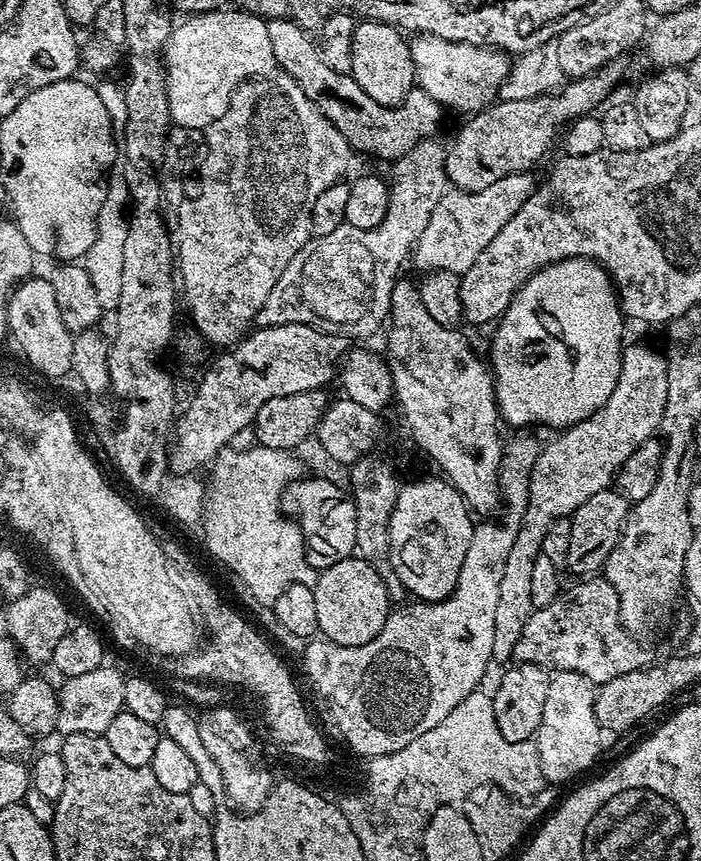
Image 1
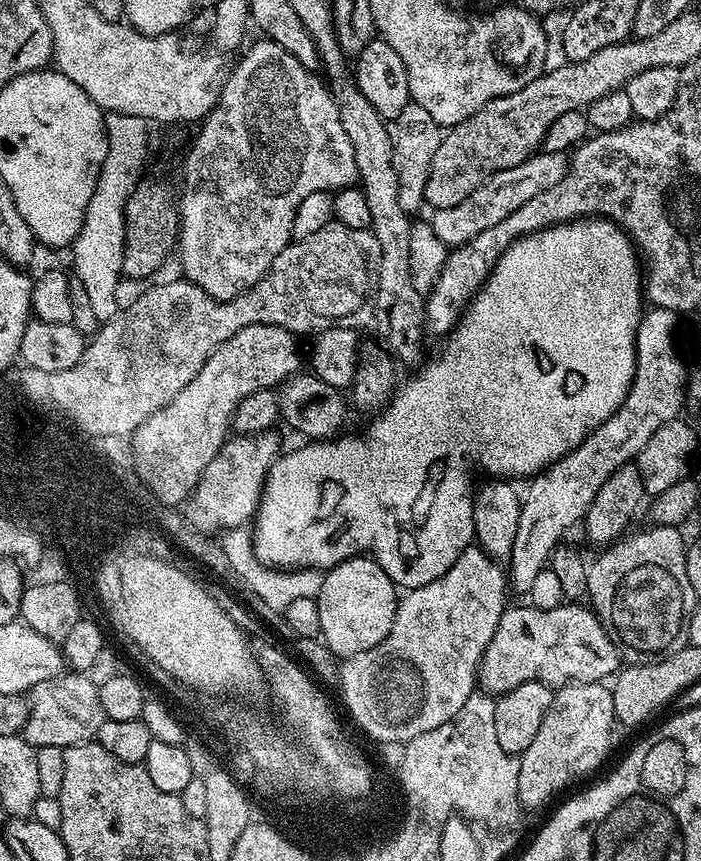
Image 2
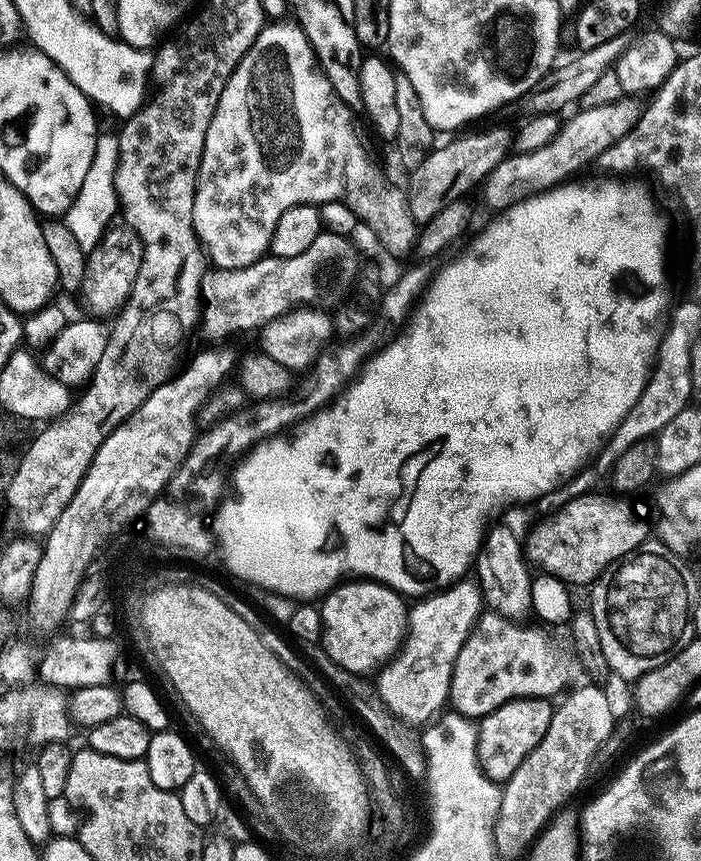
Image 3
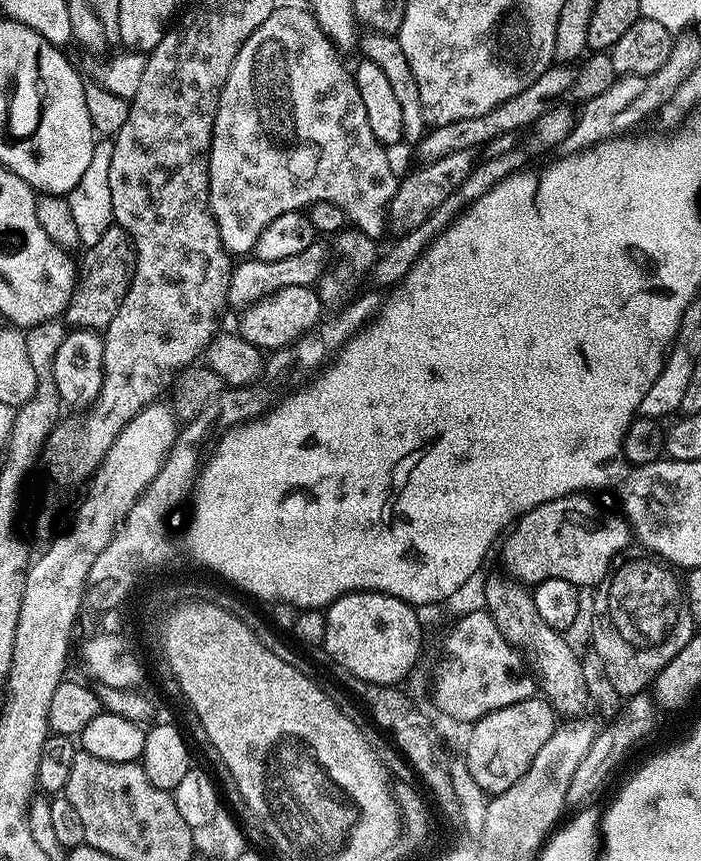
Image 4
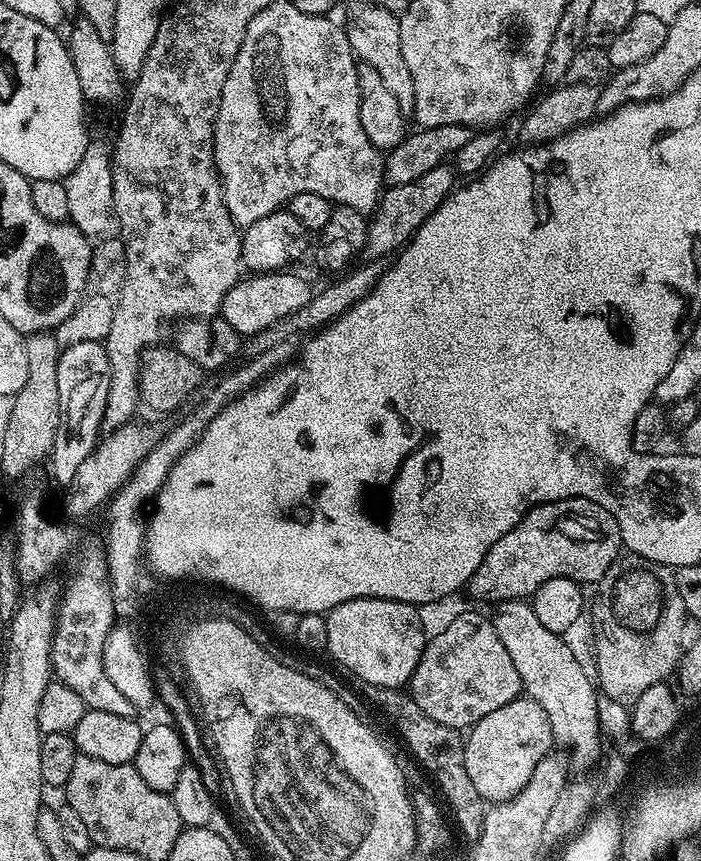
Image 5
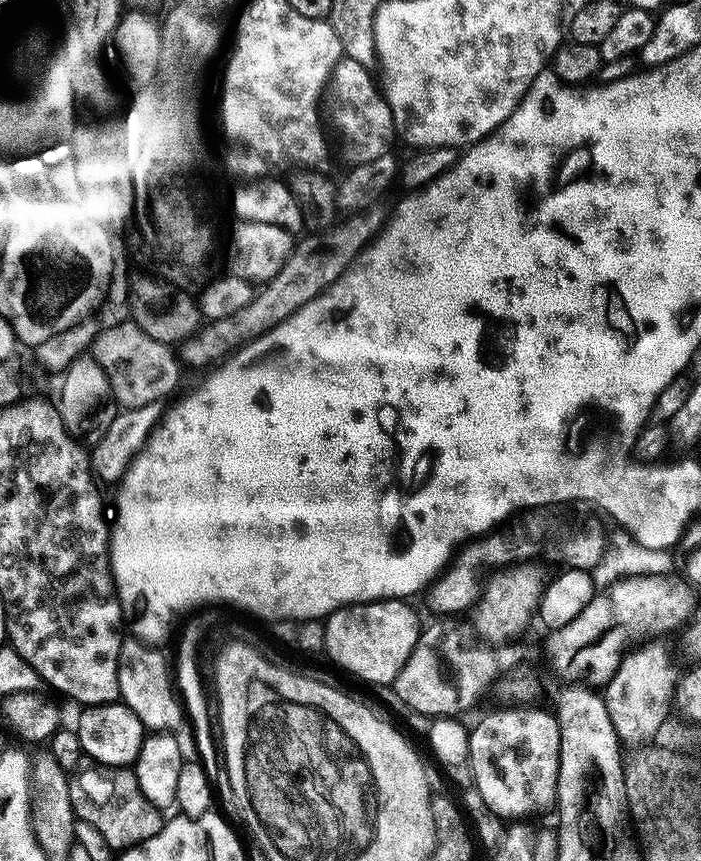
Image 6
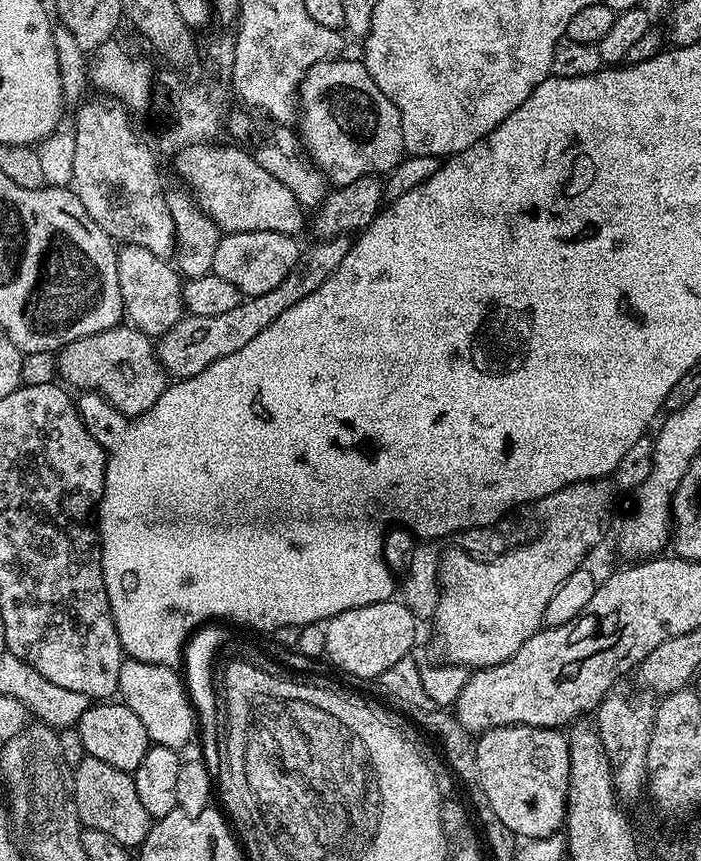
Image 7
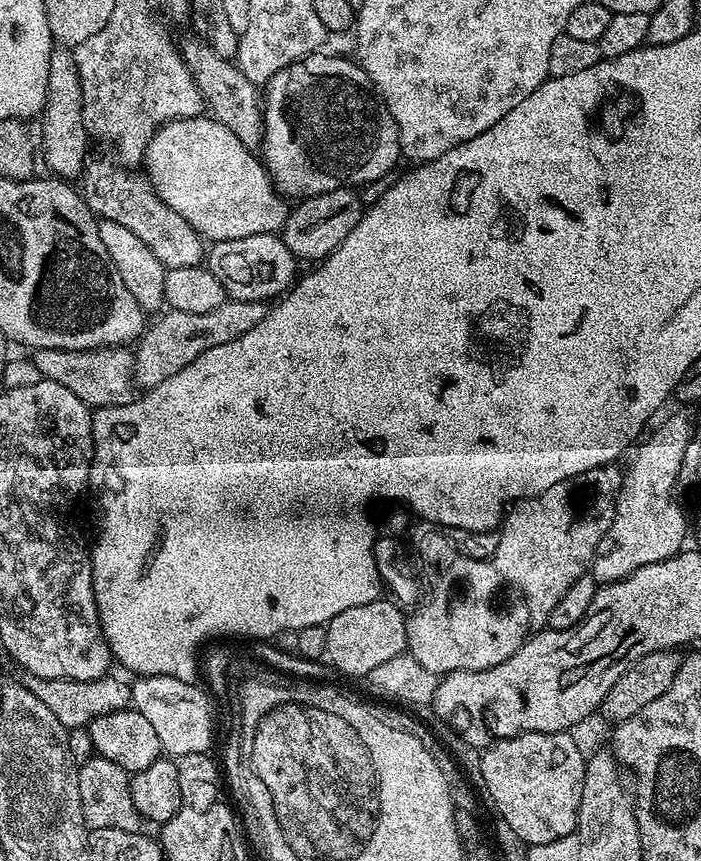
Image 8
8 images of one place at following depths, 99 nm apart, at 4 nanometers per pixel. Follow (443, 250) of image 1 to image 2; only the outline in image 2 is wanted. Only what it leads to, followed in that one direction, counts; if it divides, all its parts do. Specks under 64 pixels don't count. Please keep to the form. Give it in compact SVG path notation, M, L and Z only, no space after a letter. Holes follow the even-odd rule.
M537 151L523 160L518 166L510 166L510 170L495 172L489 180L479 184L458 206L438 208L431 213L430 223L434 234L447 246L463 246L469 244L475 236L490 226L498 226L502 218L510 218L514 210L526 206L530 198L542 194L542 190L550 190L562 182L568 173L570 160L563 152Z

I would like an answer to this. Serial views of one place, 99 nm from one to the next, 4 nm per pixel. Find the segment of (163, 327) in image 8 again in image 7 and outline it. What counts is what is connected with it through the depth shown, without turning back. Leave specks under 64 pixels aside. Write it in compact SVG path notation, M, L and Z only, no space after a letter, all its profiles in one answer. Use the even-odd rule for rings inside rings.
M347 235L320 240L309 252L307 249L301 255L298 266L293 268L290 274L286 274L286 278L282 278L282 282L274 286L274 290L266 290L266 294L241 299L240 304L234 306L234 310L226 310L226 314L185 315L170 330L166 330L164 336L155 341L154 347L160 365L169 377L177 381L189 380L191 376L202 374L202 370L206 370L206 366L210 366L216 360L242 350L242 346L246 346L246 342L254 342L254 338L258 338L258 334L262 334L262 330L266 330L266 326L270 326L270 322L274 322L278 314L286 314L286 310L290 310L294 302L302 302L306 294L318 290L318 286L322 286L322 282L326 282L326 278L330 278L334 270L338 270L349 247L350 240Z

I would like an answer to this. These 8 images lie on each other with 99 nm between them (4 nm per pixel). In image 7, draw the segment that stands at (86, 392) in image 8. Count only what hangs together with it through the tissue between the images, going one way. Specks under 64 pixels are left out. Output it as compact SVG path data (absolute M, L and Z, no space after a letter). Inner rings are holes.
M131 326L108 328L86 338L78 338L59 349L58 376L65 385L73 384L84 392L96 392L115 411L129 418L150 410L170 383L168 373L156 356L153 341L145 332Z

